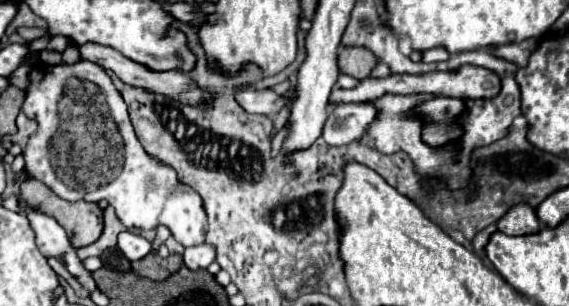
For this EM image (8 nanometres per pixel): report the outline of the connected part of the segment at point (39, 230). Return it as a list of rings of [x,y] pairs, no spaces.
[[[21,202],[23,212],[27,214],[35,236],[37,236],[37,246],[41,250],[43,256],[47,258],[57,258],[71,276],[75,276],[87,290],[95,290],[95,280],[91,276],[91,272],[83,266],[83,262],[77,258],[75,246],[69,242],[67,232],[59,226],[59,222],[47,214],[37,214],[35,210],[29,210],[23,202]]]

